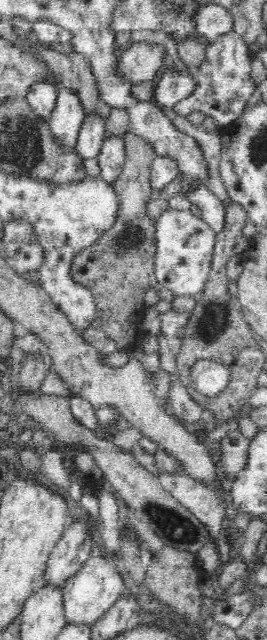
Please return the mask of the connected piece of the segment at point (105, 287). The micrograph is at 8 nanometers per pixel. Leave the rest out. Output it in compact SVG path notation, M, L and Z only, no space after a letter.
M132 131L122 135L125 141L125 162L117 179L112 181L112 189L116 192L117 209L116 220L109 229L106 229L106 261L94 261L94 253L98 251L84 251L81 249L70 261L68 272L72 280L82 284L92 292L95 303L95 317L91 325L107 333L108 340L117 345L118 349L136 349L142 344L146 331L141 327L141 313L146 306L144 293L150 287L159 287L155 277L154 255L156 249L156 220L148 216L148 200L152 197L150 189L151 163L158 156L151 145L138 137Z

